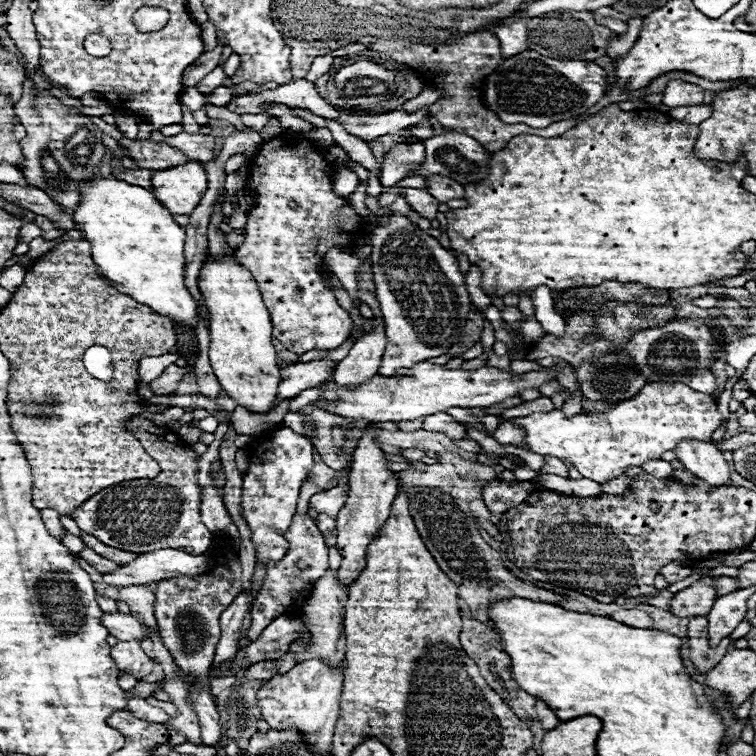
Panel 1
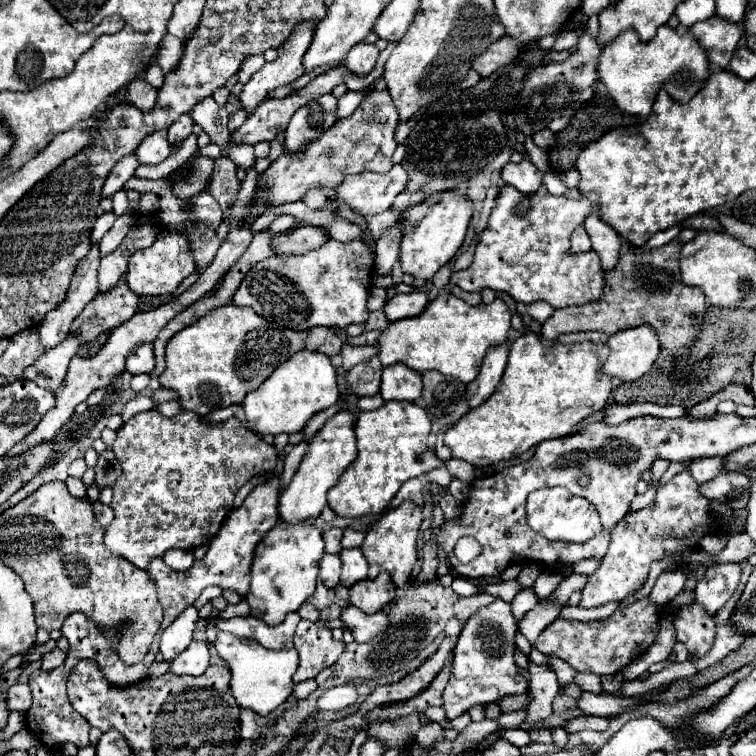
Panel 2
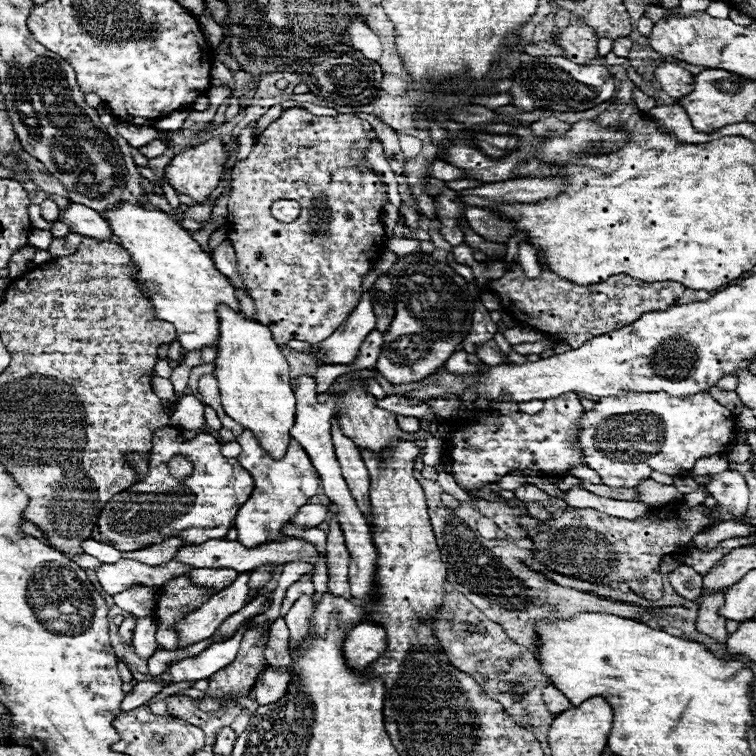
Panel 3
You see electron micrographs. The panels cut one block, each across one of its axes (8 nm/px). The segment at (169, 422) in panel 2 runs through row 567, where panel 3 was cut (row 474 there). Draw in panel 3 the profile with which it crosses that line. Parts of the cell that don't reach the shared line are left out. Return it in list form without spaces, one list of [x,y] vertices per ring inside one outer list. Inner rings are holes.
[[[130,452],[124,456],[126,464],[132,466],[138,474],[140,480],[144,480],[148,476],[148,460],[150,460],[150,454],[138,454],[138,452]]]

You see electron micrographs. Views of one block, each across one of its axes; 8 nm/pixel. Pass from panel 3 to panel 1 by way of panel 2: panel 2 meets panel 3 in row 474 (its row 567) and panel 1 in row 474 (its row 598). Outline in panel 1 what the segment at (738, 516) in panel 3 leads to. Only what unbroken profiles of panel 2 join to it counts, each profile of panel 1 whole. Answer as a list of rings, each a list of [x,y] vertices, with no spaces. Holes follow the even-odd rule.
[[[682,440],[676,448],[676,458],[690,470],[696,478],[706,480],[712,486],[730,484],[728,462],[722,458],[722,452],[712,444],[704,444],[700,440]]]

